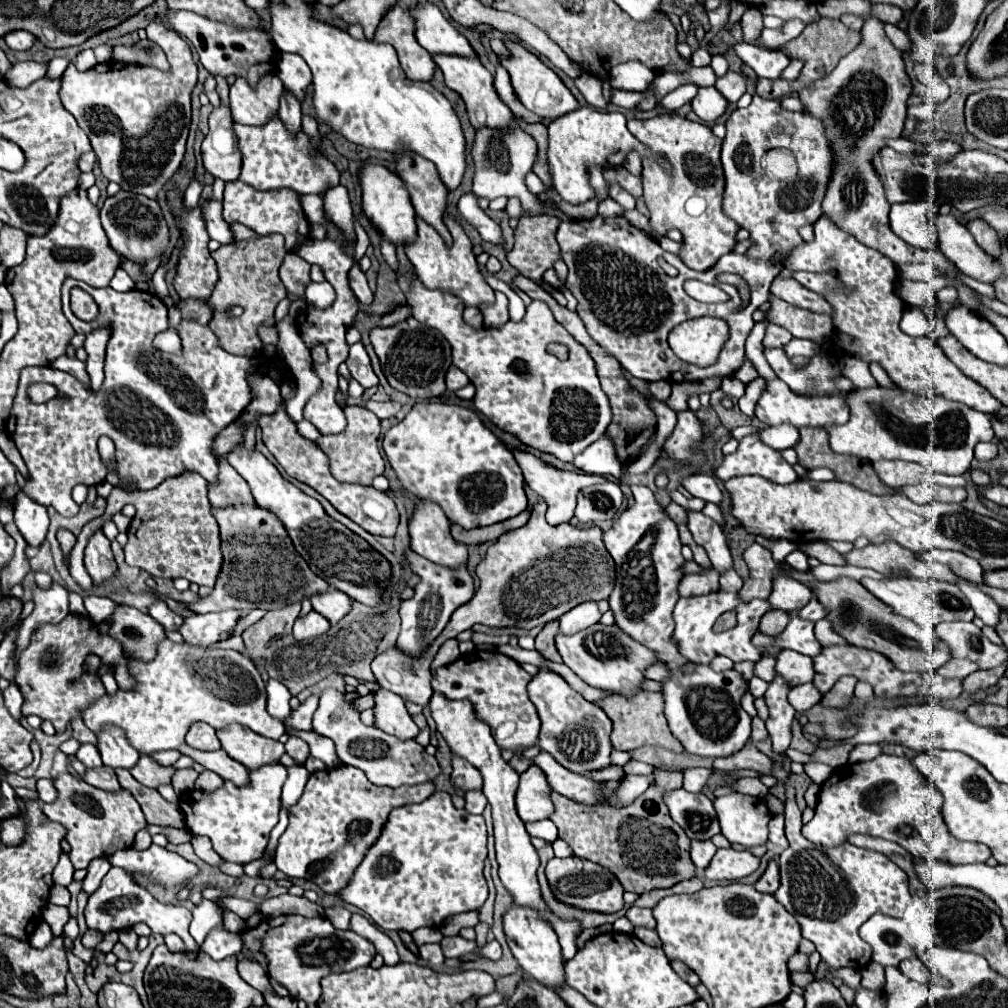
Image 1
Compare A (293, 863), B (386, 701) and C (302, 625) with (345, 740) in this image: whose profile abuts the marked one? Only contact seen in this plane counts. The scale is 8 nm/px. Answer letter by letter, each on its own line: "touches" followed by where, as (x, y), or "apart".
A: touches (380, 784)
B: touches (391, 734)
C: apart

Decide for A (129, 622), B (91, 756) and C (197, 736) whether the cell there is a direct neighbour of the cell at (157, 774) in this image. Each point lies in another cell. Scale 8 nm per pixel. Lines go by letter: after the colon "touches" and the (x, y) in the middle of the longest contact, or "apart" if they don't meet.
A: apart
B: apart
C: apart

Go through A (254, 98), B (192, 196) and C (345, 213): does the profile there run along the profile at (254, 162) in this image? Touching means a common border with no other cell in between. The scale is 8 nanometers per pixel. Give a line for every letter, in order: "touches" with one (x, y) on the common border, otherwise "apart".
A: touches (256, 124)
B: apart
C: touches (329, 188)

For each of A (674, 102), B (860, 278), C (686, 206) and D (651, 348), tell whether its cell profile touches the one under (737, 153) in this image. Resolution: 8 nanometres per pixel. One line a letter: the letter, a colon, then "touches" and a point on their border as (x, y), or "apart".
A: apart
B: touches (792, 253)
C: touches (723, 188)
D: touches (762, 261)

